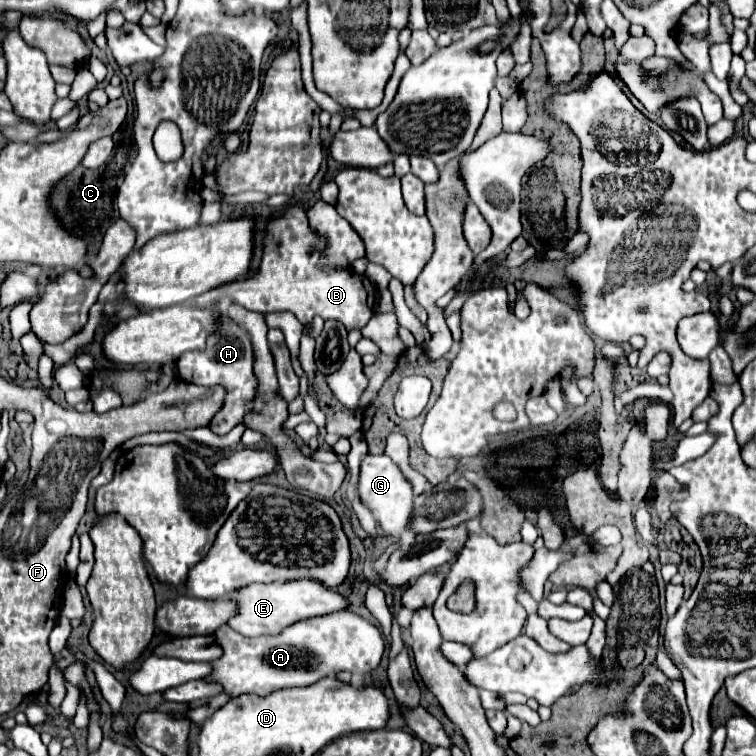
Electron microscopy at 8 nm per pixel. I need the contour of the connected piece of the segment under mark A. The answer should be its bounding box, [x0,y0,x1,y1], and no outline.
[206,611,386,697]

